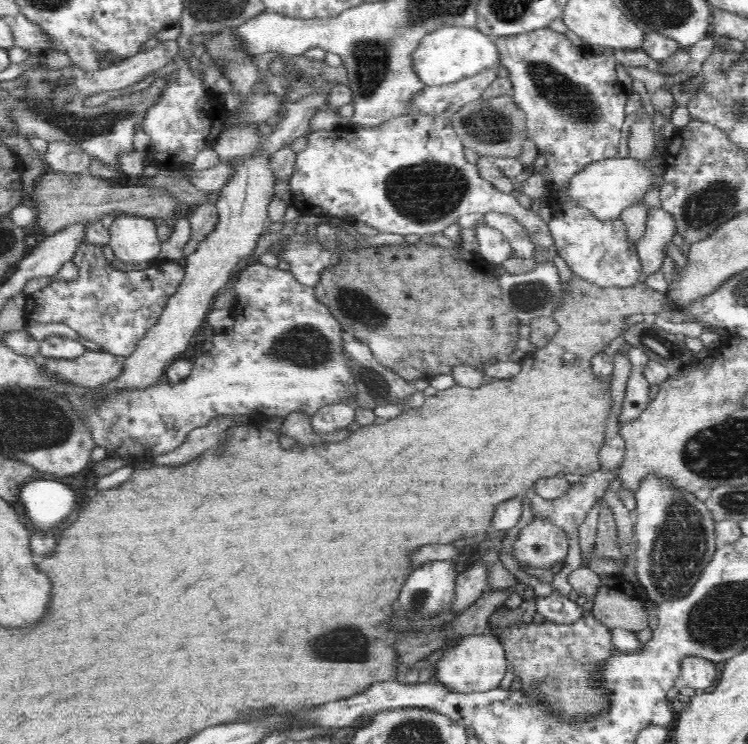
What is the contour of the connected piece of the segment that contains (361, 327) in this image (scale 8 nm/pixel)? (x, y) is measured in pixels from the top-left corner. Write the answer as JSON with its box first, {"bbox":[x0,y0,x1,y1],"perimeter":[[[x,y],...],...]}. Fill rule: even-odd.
{"bbox":[315,239,520,382],"perimeter":[[[423,239],[414,245],[404,242],[348,250],[336,266],[322,272],[315,285],[316,299],[329,309],[343,332],[367,344],[378,363],[406,382],[428,381],[433,376],[451,373],[450,368],[460,364],[484,370],[517,349],[520,321],[502,301],[498,279],[488,272],[479,253],[470,253],[463,246],[448,250]]]}

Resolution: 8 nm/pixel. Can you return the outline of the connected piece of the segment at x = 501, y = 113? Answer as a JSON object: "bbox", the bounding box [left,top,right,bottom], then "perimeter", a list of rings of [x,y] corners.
{"bbox":[450,94,527,159],"perimeter":[[[512,94],[470,101],[461,106],[450,121],[465,148],[474,150],[479,156],[492,159],[518,158],[522,154],[521,145],[527,139],[526,117]]]}

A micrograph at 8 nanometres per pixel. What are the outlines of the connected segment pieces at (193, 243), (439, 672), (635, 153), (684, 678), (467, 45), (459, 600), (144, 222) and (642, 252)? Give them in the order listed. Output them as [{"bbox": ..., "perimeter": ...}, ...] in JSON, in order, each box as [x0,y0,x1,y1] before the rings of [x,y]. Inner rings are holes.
[{"bbox":[181,203,218,264],"perimeter":[[[204,203],[203,205],[196,206],[187,216],[191,225],[192,238],[190,238],[190,241],[184,246],[183,258],[181,259],[182,264],[196,252],[202,240],[206,238],[210,232],[214,232],[214,228],[216,228],[216,224],[218,224],[218,217],[215,203]]]},{"bbox":[432,633,508,692],"perimeter":[[[489,633],[466,635],[453,647],[446,648],[435,664],[435,675],[432,678],[452,692],[486,692],[500,686],[508,666],[504,647],[498,638]]]},{"bbox":[628,105,655,162],"perimeter":[[[643,105],[637,111],[636,122],[630,127],[628,139],[628,157],[640,162],[648,162],[655,154],[654,126],[650,115],[646,113]]]},{"bbox":[679,656,718,693],"perimeter":[[[687,656],[680,661],[679,682],[700,693],[716,682],[718,663],[699,656]]]},{"bbox":[411,27,499,87],"perimeter":[[[443,27],[426,35],[411,54],[412,68],[426,87],[450,84],[474,76],[499,62],[497,46],[478,28]]]},{"bbox":[452,561,488,611],"perimeter":[[[476,561],[468,570],[457,574],[452,611],[468,608],[488,587],[488,567],[484,561]]]},{"bbox":[109,214,162,265],"perimeter":[[[120,214],[113,220],[109,228],[109,234],[110,248],[114,252],[114,256],[116,256],[118,261],[127,265],[148,263],[150,260],[157,258],[161,252],[162,230],[158,229],[155,219],[132,216],[131,214]]]},{"bbox":[637,207,677,282],"perimeter":[[[662,207],[649,209],[646,230],[637,245],[637,254],[642,263],[642,274],[637,282],[646,282],[648,276],[659,271],[665,259],[666,246],[677,234],[674,217]]]}]

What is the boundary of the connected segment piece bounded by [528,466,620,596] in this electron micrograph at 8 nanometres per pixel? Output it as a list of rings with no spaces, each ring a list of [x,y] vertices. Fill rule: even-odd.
[[[618,468],[612,470],[596,470],[592,473],[582,475],[581,481],[574,483],[568,492],[555,499],[545,499],[533,493],[529,493],[530,508],[534,518],[540,518],[550,521],[552,524],[559,526],[569,540],[569,551],[563,563],[563,567],[559,573],[553,576],[552,587],[557,590],[561,595],[573,596],[572,586],[568,582],[568,576],[577,568],[583,566],[582,556],[580,555],[580,536],[578,535],[578,528],[586,520],[588,512],[596,504],[596,501],[603,498],[604,491],[616,482]]]

